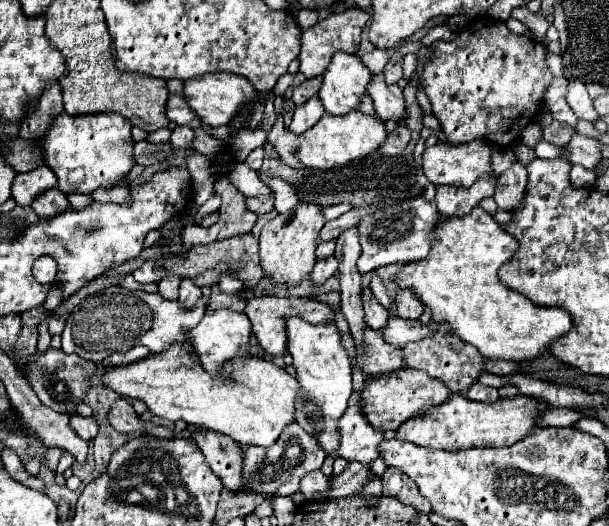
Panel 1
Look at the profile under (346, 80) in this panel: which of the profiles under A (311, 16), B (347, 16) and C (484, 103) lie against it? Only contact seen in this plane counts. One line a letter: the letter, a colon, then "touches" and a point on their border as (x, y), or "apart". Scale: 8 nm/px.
A: apart
B: touches (334, 54)
C: apart

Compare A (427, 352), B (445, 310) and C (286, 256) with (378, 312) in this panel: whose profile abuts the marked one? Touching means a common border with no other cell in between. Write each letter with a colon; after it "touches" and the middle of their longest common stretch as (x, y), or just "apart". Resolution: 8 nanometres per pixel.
A: apart
B: apart
C: apart

